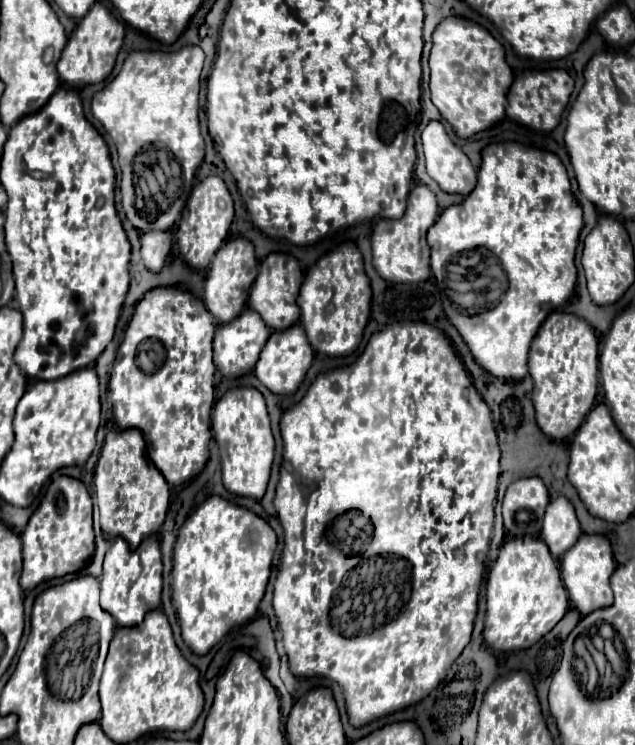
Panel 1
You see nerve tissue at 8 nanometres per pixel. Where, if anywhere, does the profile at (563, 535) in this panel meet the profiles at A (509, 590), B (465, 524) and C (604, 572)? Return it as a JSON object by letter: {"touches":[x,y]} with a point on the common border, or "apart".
{"A":{"touches":[548,548]},"B":"apart","C":{"touches":[571,545]}}

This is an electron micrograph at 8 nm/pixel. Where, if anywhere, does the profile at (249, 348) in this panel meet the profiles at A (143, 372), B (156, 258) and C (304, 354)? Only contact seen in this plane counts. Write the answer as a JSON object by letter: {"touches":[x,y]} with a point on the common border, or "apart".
{"A":{"touches":[212,350]},"B":"apart","C":{"touches":[261,349]}}

